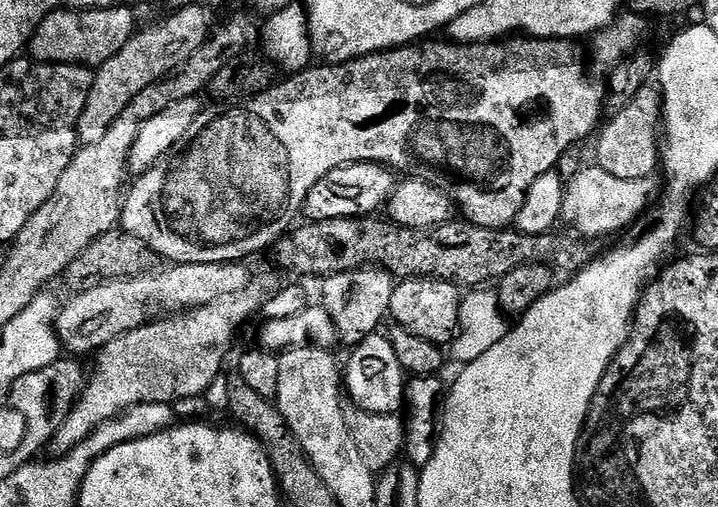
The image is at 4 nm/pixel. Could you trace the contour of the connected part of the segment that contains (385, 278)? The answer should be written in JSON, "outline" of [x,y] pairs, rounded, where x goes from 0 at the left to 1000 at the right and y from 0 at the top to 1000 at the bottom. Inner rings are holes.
{"outline":[[[506,529],[472,536],[455,544],[448,556],[448,604],[483,682],[494,682],[528,647],[529,635],[542,617],[546,580],[552,566],[546,540],[532,529]]]}

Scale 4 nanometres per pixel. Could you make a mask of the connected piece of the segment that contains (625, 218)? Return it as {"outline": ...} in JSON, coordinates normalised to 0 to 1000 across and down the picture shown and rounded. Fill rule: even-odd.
{"outline":[[[833,327],[813,331],[802,349],[790,357],[786,373],[786,402],[781,406],[784,440],[794,448],[809,467],[819,465],[852,465],[868,450],[875,450],[897,418],[903,393],[912,375],[912,353],[873,355],[872,351],[855,351],[844,335]]]}

